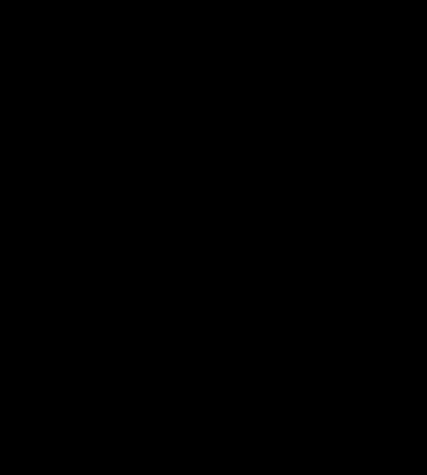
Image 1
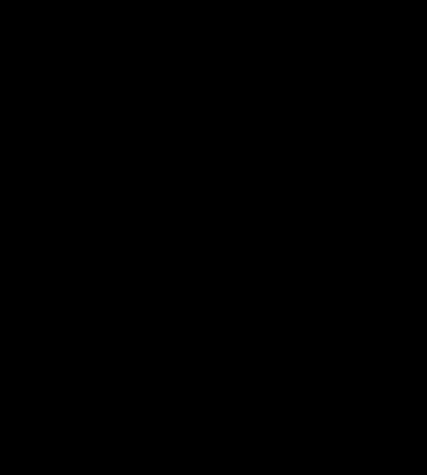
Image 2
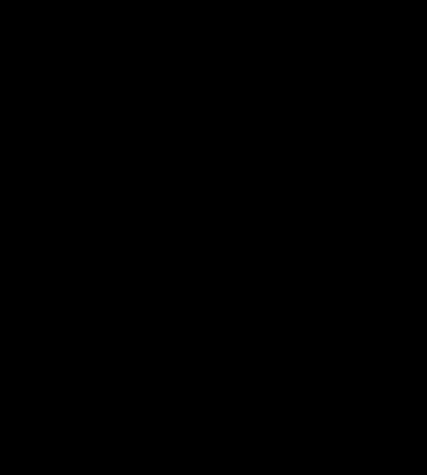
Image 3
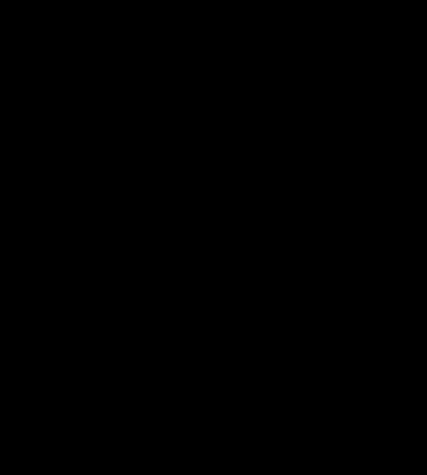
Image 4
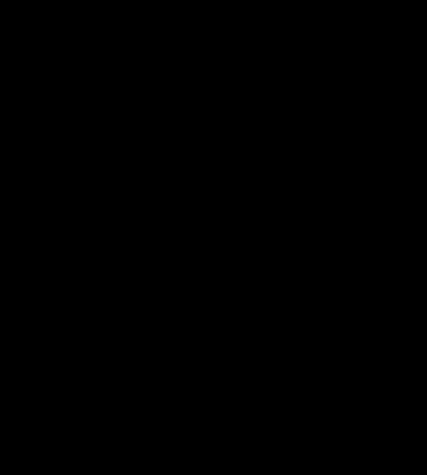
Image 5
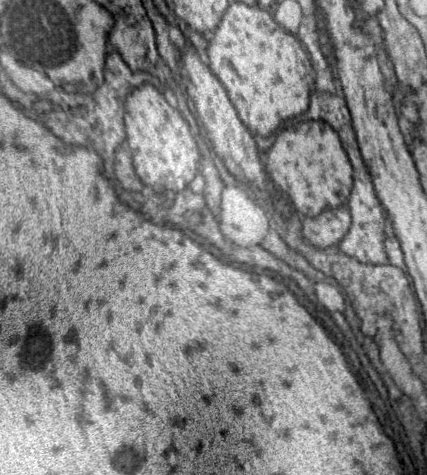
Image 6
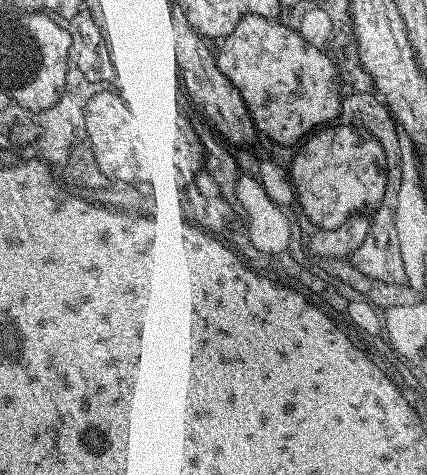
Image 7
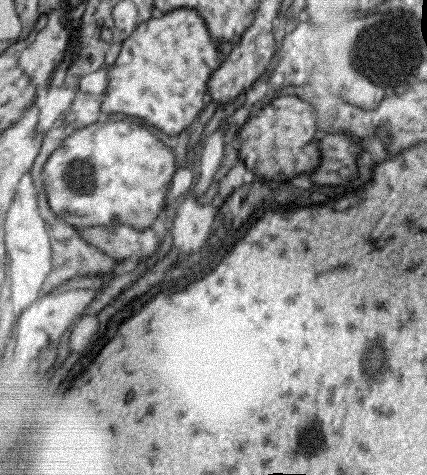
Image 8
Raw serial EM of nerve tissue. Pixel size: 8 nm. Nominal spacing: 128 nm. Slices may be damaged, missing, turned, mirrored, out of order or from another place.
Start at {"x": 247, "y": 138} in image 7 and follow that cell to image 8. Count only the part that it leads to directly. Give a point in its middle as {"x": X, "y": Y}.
{"x": 247, "y": 61}

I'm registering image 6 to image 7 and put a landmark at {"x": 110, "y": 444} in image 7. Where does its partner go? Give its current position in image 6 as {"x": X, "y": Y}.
{"x": 146, "y": 460}

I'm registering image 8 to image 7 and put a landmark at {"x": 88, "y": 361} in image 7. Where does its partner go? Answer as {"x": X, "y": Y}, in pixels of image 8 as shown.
{"x": 315, "y": 367}

